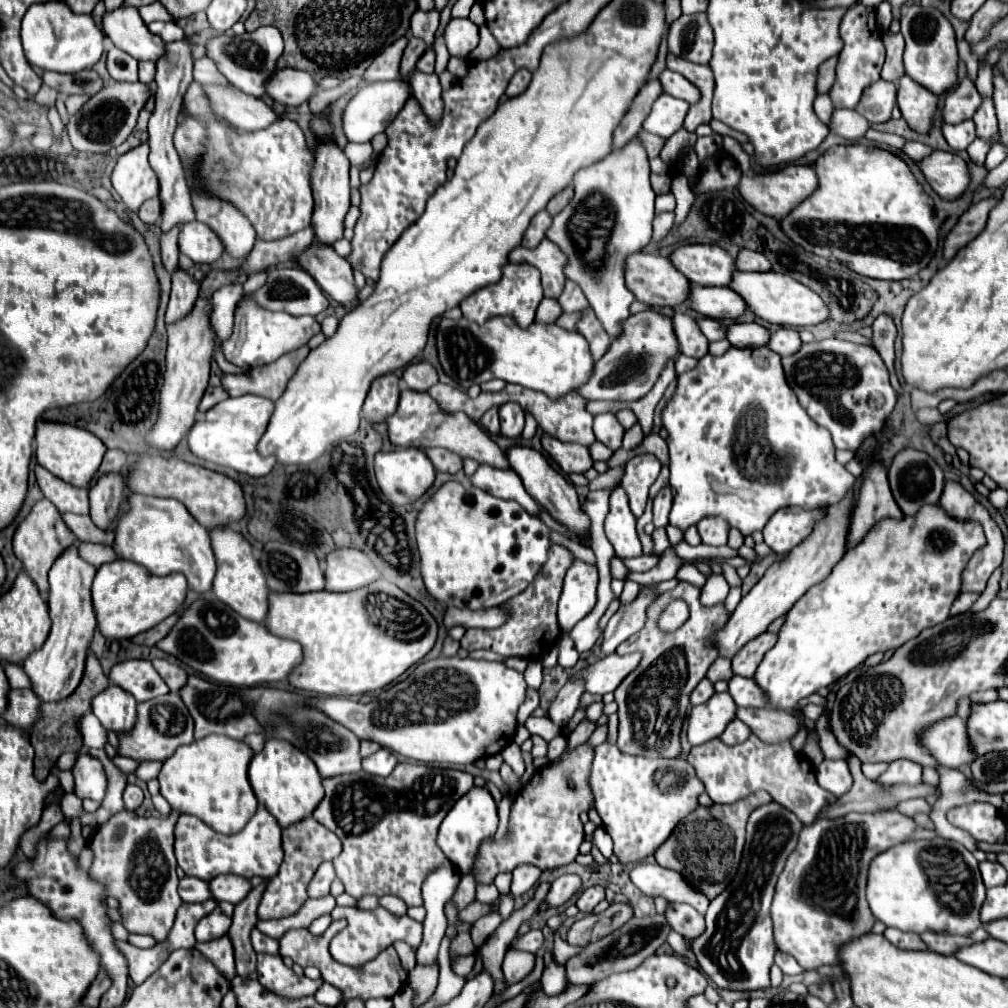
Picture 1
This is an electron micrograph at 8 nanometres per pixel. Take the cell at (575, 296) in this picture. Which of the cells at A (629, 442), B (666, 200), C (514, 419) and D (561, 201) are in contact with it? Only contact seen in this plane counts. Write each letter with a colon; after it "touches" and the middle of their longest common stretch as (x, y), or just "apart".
A: apart
B: apart
C: apart
D: apart

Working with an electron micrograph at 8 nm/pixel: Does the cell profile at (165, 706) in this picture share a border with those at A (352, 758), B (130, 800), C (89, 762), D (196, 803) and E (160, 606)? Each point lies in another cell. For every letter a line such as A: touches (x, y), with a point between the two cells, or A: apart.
A: touches (188, 713)
B: apart
C: apart
D: touches (176, 748)
E: apart

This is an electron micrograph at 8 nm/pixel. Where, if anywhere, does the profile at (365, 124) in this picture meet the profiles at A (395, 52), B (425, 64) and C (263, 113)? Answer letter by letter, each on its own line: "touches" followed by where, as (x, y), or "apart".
A: touches (383, 80)
B: apart
C: apart

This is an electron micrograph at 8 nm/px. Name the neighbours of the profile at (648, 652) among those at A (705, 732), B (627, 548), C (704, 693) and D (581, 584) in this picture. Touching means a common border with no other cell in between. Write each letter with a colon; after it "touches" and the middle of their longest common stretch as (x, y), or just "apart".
A: touches (687, 713)
B: apart
C: touches (693, 689)
D: apart

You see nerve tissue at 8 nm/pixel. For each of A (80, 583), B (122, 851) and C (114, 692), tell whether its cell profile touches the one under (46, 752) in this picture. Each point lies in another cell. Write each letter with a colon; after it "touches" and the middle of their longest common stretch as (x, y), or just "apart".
A: touches (76, 686)
B: apart
C: touches (96, 695)

